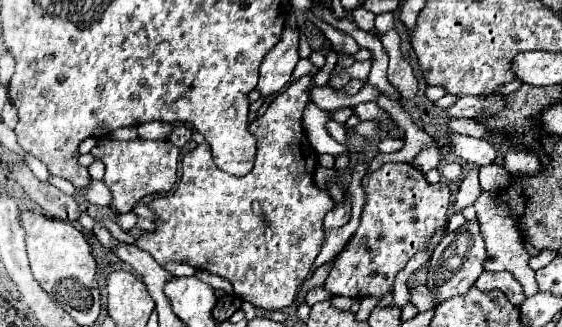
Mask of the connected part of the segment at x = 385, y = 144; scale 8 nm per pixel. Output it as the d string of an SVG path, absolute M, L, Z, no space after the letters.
M380 138L380 142L378 142L378 152L382 152L382 154L388 154L388 152L398 152L400 148L404 146L404 142L402 140L398 140L398 138Z

